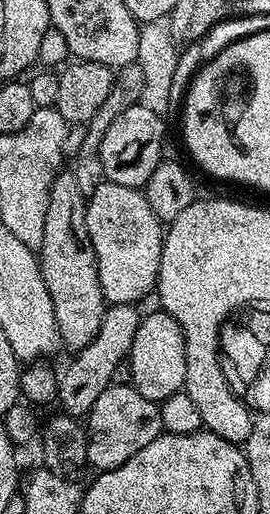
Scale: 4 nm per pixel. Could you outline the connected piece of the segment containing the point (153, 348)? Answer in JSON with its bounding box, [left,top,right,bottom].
[128,310,188,402]

